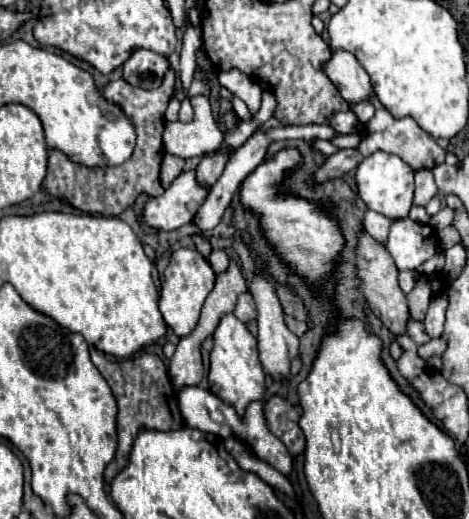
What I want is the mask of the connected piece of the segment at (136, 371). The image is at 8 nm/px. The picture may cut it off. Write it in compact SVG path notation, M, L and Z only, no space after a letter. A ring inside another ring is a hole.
M91 349L91 361L99 369L99 373L105 377L109 387L113 389L113 395L119 405L119 419L117 419L117 453L115 459L105 469L105 483L111 485L113 477L127 467L129 453L135 441L135 435L143 429L151 431L177 431L183 427L183 417L177 407L177 395L171 387L171 381L167 377L165 363L155 353L141 353L136 357L130 357L120 361L109 361L103 353Z

